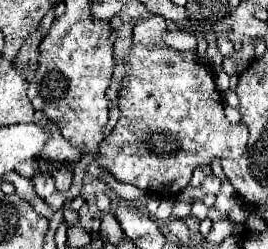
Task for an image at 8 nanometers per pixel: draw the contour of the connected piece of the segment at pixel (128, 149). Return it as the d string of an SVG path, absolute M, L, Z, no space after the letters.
M131 46L125 58L125 76L119 90L119 120L113 132L99 144L99 164L113 178L133 184L153 196L175 196L191 180L197 166L209 164L213 158L239 158L247 146L247 126L231 124L225 118L223 96L217 90L213 72L197 62L197 50L173 50L161 46Z

